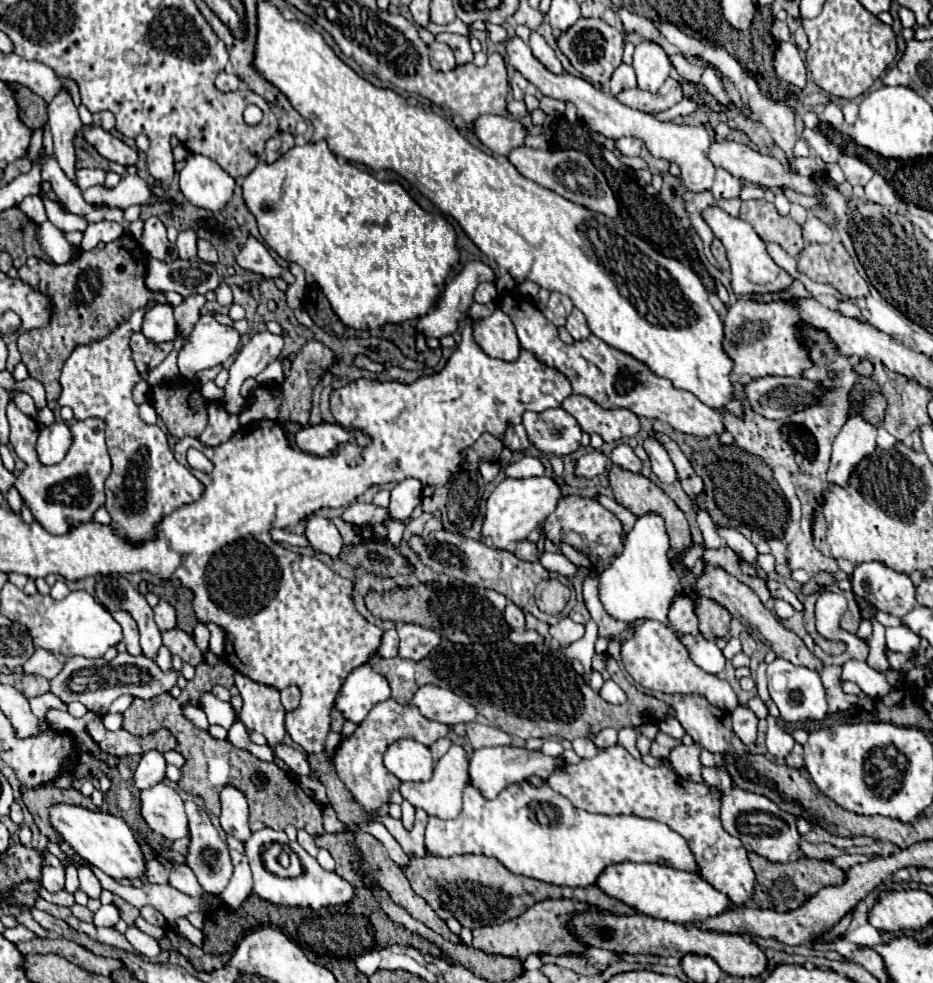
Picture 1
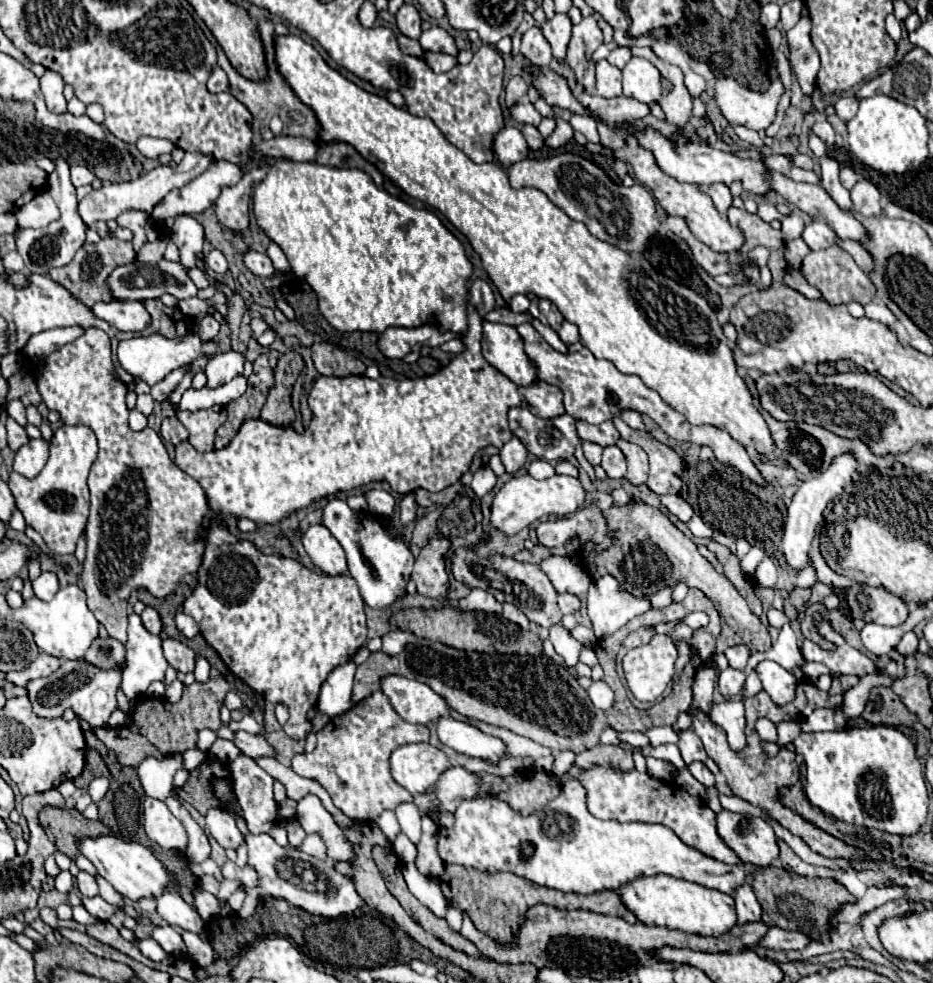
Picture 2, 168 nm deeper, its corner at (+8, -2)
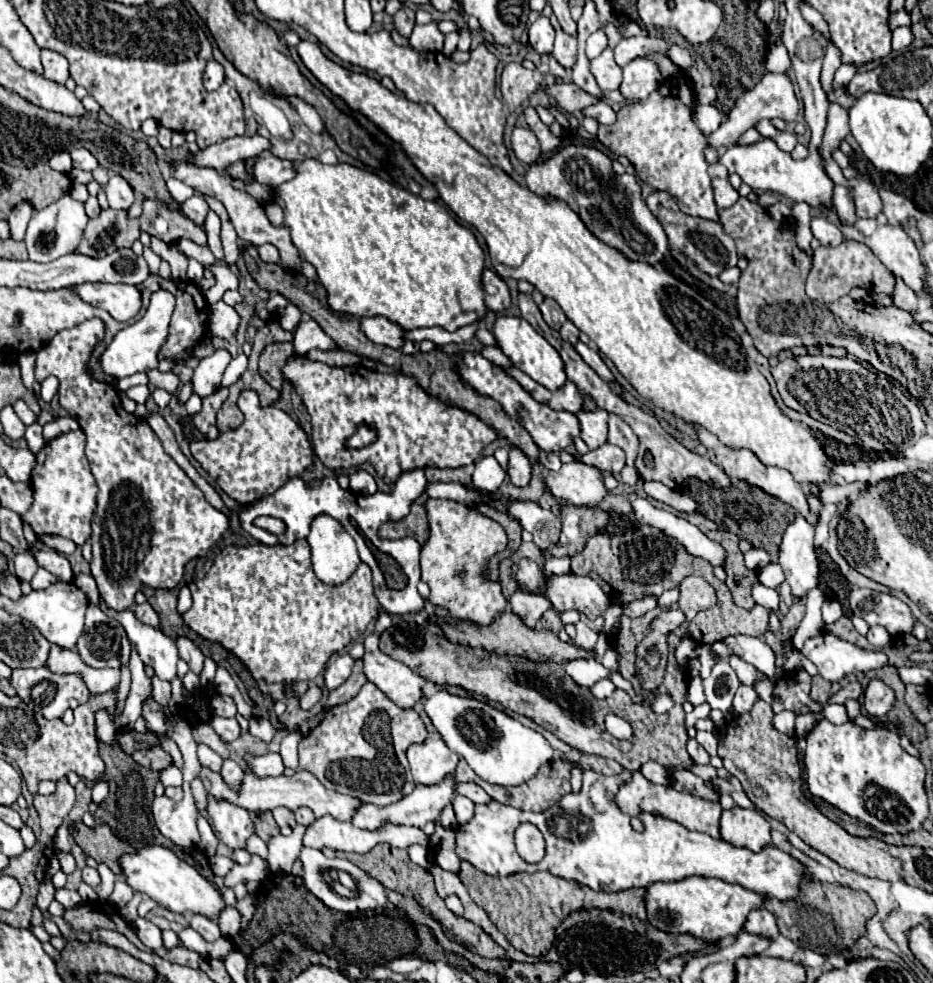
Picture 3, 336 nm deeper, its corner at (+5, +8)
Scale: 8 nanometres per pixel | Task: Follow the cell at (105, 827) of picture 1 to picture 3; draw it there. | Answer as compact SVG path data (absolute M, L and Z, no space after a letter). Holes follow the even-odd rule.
M144 846L136 854L124 854L120 858L126 882L140 894L150 896L156 904L168 908L176 914L202 914L212 922L218 922L220 912L226 908L222 892L210 884L196 868L180 860L172 850L162 846Z

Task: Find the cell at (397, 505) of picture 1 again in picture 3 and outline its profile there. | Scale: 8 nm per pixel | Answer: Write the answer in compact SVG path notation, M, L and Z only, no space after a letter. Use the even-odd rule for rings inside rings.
M356 470L348 478L350 478L350 490L356 494L374 494L378 490L374 478L366 470Z

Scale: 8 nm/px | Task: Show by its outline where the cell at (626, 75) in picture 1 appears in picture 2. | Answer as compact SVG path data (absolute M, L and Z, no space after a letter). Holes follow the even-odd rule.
M607 60L597 62L597 94L603 98L615 98L621 94L621 70Z

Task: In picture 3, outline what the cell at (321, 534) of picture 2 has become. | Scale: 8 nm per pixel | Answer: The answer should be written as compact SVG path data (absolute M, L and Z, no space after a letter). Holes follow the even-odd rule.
M326 514L314 518L308 544L312 548L312 564L318 580L330 586L346 582L362 562L356 542L342 524Z

